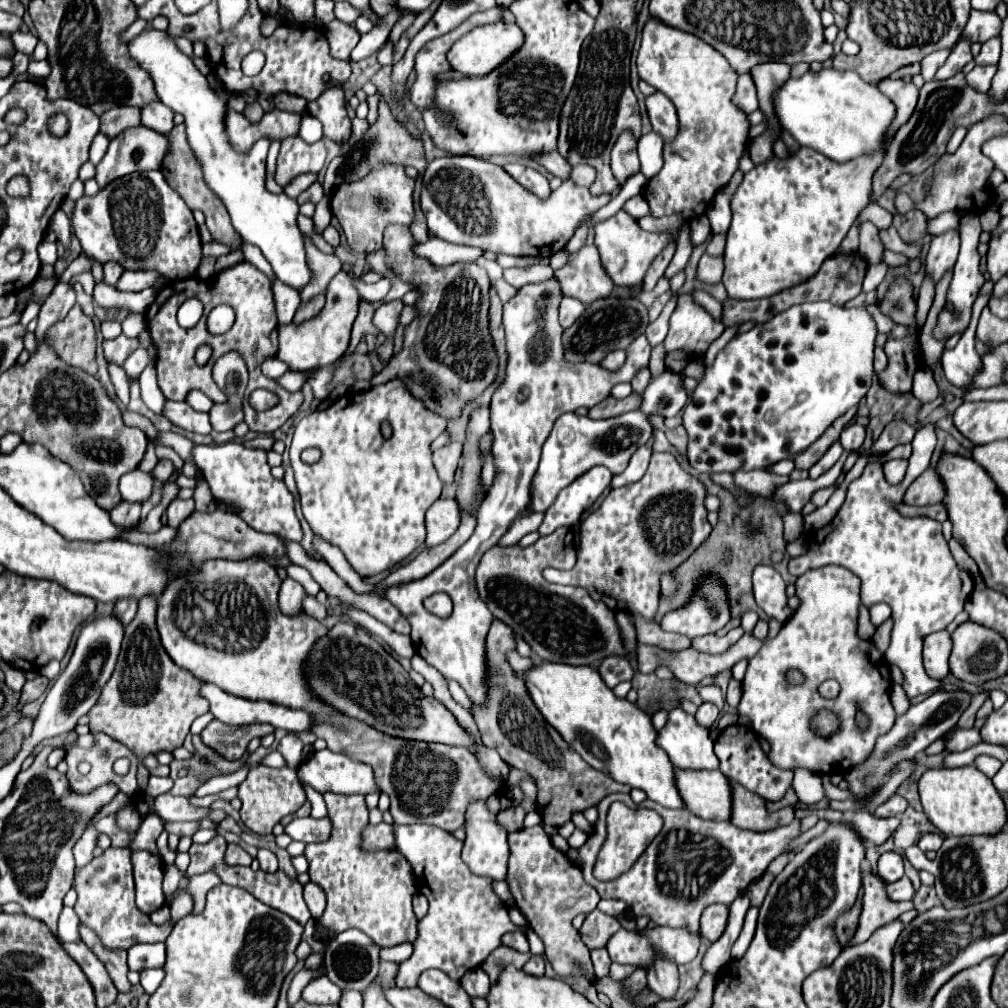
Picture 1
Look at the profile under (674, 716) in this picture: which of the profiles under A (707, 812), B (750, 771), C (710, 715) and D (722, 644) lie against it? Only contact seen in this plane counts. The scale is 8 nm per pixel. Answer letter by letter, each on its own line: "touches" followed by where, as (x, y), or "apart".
A: touches (695, 769)
B: touches (716, 755)
C: touches (700, 723)
D: apart

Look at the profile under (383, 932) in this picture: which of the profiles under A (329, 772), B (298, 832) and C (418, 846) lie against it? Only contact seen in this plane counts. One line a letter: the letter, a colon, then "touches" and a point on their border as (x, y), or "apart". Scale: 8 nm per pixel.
A: touches (344, 793)
B: touches (328, 833)
C: touches (411, 869)

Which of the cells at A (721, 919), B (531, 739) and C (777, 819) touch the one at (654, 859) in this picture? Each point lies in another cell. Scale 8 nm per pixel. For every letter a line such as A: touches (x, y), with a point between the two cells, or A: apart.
A: touches (706, 907)
B: touches (611, 794)
C: touches (754, 829)

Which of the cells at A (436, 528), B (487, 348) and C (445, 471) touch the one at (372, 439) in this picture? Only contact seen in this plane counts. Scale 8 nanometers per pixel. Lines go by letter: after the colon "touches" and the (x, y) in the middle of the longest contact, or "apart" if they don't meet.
A: touches (424, 520)
B: touches (414, 396)
C: touches (435, 469)

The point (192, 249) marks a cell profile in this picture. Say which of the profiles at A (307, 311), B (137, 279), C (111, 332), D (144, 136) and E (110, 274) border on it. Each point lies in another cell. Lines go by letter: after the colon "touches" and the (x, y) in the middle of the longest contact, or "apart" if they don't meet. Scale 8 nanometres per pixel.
A: apart
B: touches (145, 269)
C: apart
D: touches (129, 174)
E: touches (116, 261)

